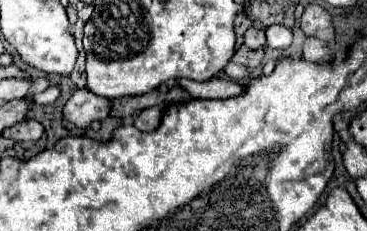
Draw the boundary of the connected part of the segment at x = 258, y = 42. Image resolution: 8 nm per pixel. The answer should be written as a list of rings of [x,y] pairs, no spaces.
[[[257,27],[247,29],[247,33],[245,33],[245,45],[247,45],[249,49],[265,47],[265,31],[263,31],[263,29],[257,29]]]

